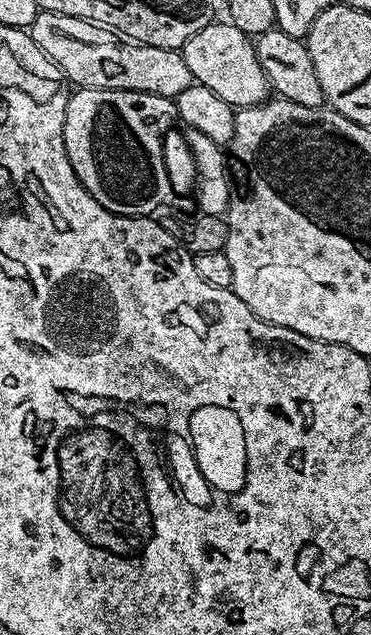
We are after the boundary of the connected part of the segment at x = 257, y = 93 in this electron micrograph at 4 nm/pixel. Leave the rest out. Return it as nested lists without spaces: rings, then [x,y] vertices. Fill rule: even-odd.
[[[214,23],[203,27],[199,35],[191,35],[180,49],[191,75],[198,85],[211,87],[219,99],[234,107],[260,105],[270,96],[271,86],[261,70],[257,50],[248,33],[239,31],[228,23]]]

